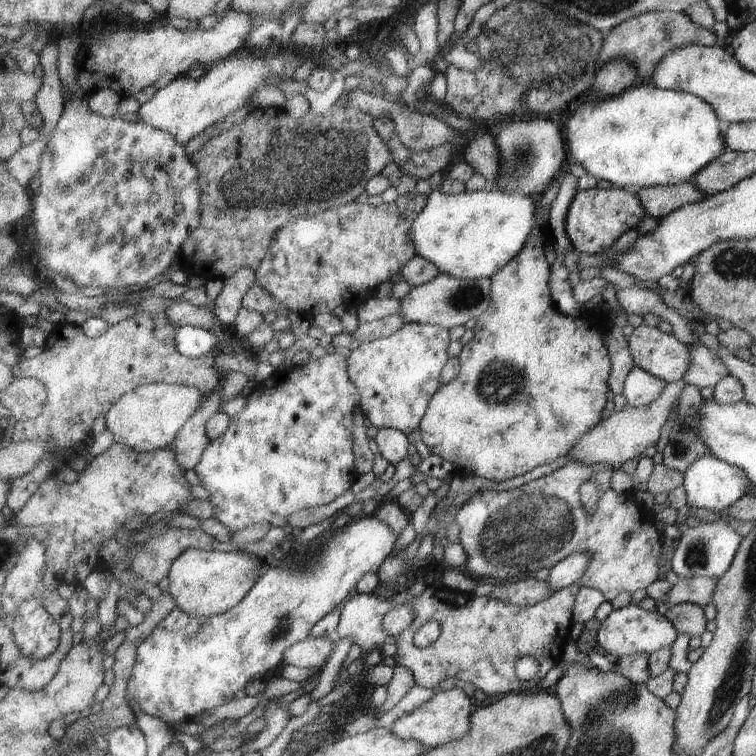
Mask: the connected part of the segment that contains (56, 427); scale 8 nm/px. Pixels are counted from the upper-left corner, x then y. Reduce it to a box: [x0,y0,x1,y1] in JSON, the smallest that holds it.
[13,313,223,455]

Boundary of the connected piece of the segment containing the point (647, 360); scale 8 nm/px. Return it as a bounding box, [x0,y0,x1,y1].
[628,325,692,384]

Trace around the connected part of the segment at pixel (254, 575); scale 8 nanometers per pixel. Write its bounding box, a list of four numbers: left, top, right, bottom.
[168,548,264,617]

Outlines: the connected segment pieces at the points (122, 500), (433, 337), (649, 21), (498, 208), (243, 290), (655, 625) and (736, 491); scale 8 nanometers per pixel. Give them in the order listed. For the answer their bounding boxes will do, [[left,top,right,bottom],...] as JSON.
[[13,443,191,591],[346,323,451,434],[599,12,719,81],[412,186,537,279],[214,268,257,329],[598,604,677,659],[682,454,751,517]]

